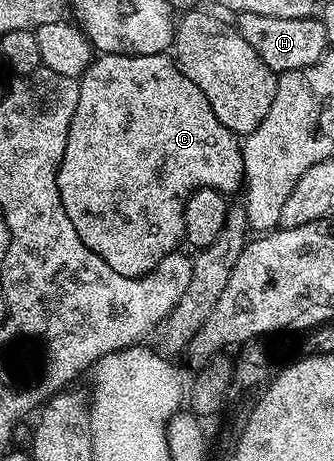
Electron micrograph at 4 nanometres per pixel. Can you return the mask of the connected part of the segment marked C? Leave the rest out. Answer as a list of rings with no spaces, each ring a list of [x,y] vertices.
[[[99,53],[92,60],[90,67],[78,78],[79,94],[77,95],[77,111],[73,111],[73,123],[69,123],[69,139],[65,143],[65,155],[57,171],[57,187],[61,195],[61,203],[65,207],[65,215],[69,215],[69,223],[77,227],[77,235],[89,251],[101,255],[117,275],[126,277],[144,277],[152,273],[165,259],[165,255],[176,252],[184,240],[185,215],[183,206],[191,198],[196,189],[217,189],[224,195],[231,195],[234,189],[242,190],[245,185],[243,175],[243,146],[240,138],[231,133],[230,129],[223,126],[213,113],[208,99],[196,83],[187,79],[179,70],[174,56],[167,53],[157,55],[121,55],[120,53]]]

